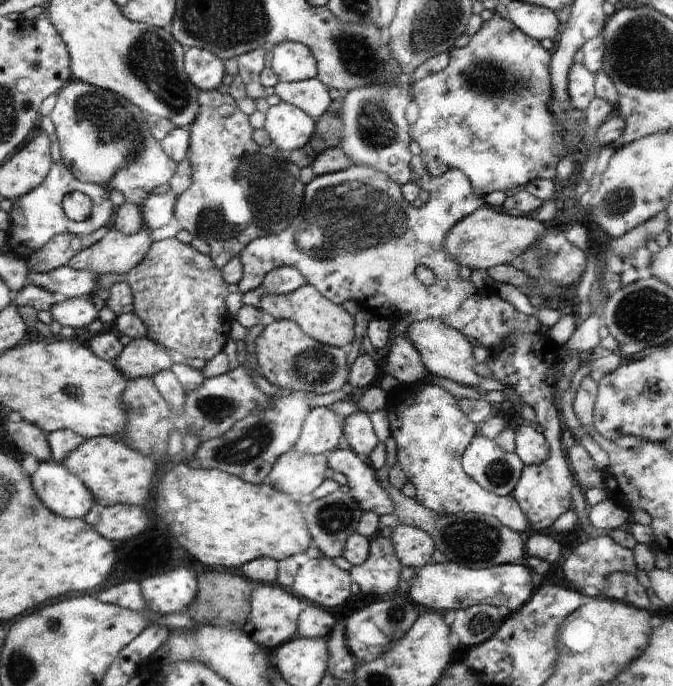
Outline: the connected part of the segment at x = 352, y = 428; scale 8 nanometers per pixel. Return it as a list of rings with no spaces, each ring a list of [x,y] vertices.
[[[358,411],[344,419],[345,432],[343,442],[352,446],[358,453],[367,458],[372,454],[378,439],[373,429],[369,413]]]

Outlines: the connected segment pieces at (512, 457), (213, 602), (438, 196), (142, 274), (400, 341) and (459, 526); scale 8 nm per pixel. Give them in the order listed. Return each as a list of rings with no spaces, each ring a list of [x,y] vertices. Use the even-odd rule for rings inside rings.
[[[478,434],[474,446],[466,451],[464,472],[484,490],[508,496],[521,480],[525,463],[513,452],[502,450],[493,439]]]
[[[208,570],[199,574],[199,594],[196,600],[182,610],[182,614],[190,616],[200,624],[214,624],[229,622],[230,628],[241,630],[246,622],[249,622],[249,615],[252,613],[253,589],[258,586],[258,582],[230,572],[222,570]]]
[[[352,164],[348,166],[348,168],[344,168],[344,170],[338,170],[338,172],[314,176],[314,178],[305,185],[306,198],[302,200],[304,203],[300,204],[298,214],[296,214],[297,217],[294,216],[294,219],[291,220],[288,230],[286,230],[286,234],[276,234],[276,236],[257,238],[250,242],[245,250],[239,254],[243,266],[243,274],[242,280],[238,282],[238,290],[242,293],[248,292],[255,287],[260,286],[266,274],[271,270],[282,266],[292,266],[292,268],[296,268],[298,272],[302,272],[302,276],[306,278],[307,283],[317,287],[326,298],[329,298],[332,302],[336,302],[338,305],[341,305],[343,302],[348,302],[348,300],[355,300],[362,307],[376,313],[385,314],[395,311],[411,323],[414,321],[420,322],[422,320],[440,320],[440,322],[444,322],[446,326],[452,326],[456,328],[456,330],[461,330],[462,334],[466,334],[468,338],[474,338],[474,340],[478,341],[480,346],[484,346],[484,348],[488,348],[491,351],[502,346],[502,344],[504,344],[512,334],[516,334],[516,332],[520,332],[520,334],[522,334],[522,332],[539,332],[541,324],[537,317],[534,315],[526,315],[518,311],[508,301],[498,297],[492,289],[479,289],[474,286],[474,283],[472,283],[470,279],[462,279],[458,275],[460,268],[458,264],[456,264],[454,260],[450,260],[450,258],[444,254],[444,250],[442,250],[442,242],[445,242],[446,234],[449,232],[450,228],[453,228],[458,220],[462,221],[462,218],[468,217],[469,214],[474,213],[474,210],[480,209],[480,206],[486,204],[483,196],[479,195],[477,191],[473,189],[473,185],[469,181],[469,178],[466,178],[466,175],[462,174],[460,170],[449,170],[444,176],[435,177],[428,174],[420,180],[420,183],[421,188],[428,190],[429,201],[424,206],[418,208],[414,207],[411,203],[406,202],[406,199],[401,193],[401,186],[397,182],[394,182],[394,180],[390,180],[389,175],[380,172],[380,170],[368,168],[368,166]],[[418,266],[426,266],[430,272],[434,273],[436,280],[434,280],[433,284],[426,286],[416,278],[416,268],[418,268]]]
[[[177,237],[162,239],[153,246],[149,257],[129,272],[127,281],[134,290],[135,312],[148,325],[150,338],[165,344],[171,350],[182,352],[186,360],[196,357],[212,360],[224,352],[224,347],[230,340],[230,330],[234,322],[226,306],[226,298],[230,296],[230,290],[228,290],[230,286],[228,286],[227,271],[220,270],[216,266],[212,255],[203,254]]]
[[[401,333],[398,338],[390,346],[388,357],[386,358],[386,372],[390,376],[397,378],[400,383],[416,383],[423,381],[423,379],[432,374],[425,363],[421,362],[421,353],[413,345],[412,340],[408,338],[408,333]]]
[[[390,436],[386,442],[386,466],[378,470],[378,480],[382,482],[382,489],[388,493],[394,503],[392,515],[398,516],[402,525],[414,526],[422,529],[430,538],[434,539],[437,551],[442,552],[452,562],[458,562],[462,566],[485,569],[494,564],[524,565],[524,542],[518,531],[508,530],[506,525],[496,517],[479,515],[478,513],[452,513],[438,514],[438,511],[426,507],[416,498],[410,498],[398,488],[394,488],[389,481],[390,468],[396,464],[397,444]]]

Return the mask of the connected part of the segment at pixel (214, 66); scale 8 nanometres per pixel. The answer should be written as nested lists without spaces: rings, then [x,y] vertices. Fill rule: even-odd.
[[[198,47],[187,49],[186,72],[202,91],[218,90],[226,78],[226,64],[211,50]]]

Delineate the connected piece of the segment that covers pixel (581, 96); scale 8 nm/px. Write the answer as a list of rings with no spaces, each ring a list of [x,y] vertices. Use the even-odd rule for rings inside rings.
[[[574,63],[569,72],[569,98],[574,108],[586,111],[595,97],[594,75],[582,64]]]

